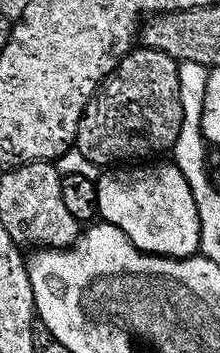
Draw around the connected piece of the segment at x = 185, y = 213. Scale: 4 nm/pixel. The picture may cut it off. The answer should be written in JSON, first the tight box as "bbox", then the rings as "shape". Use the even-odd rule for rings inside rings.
{"bbox":[97,161,199,259],"shape":[[[163,161],[104,170],[97,180],[98,218],[117,225],[145,253],[184,259],[199,251],[197,201],[193,201],[185,173],[174,162],[159,162]]]}

